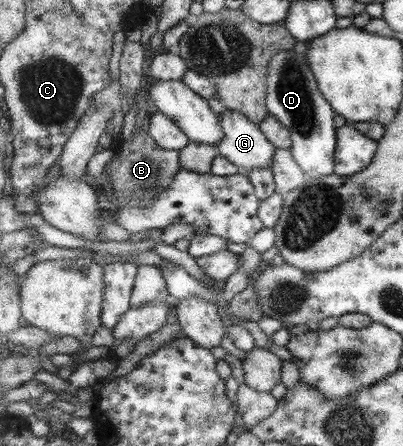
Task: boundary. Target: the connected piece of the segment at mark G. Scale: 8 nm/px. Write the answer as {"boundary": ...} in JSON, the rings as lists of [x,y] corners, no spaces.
{"boundary":[[[226,109],[219,116],[224,130],[224,139],[216,146],[220,155],[230,159],[245,174],[252,169],[274,166],[274,155],[279,149],[259,124],[240,111]]]}

